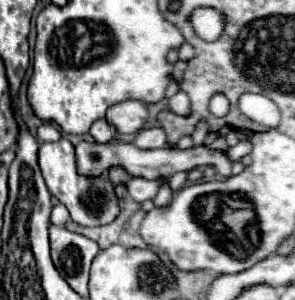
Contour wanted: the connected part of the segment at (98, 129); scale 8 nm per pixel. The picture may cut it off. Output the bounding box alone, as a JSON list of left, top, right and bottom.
[88,121,116,143]

